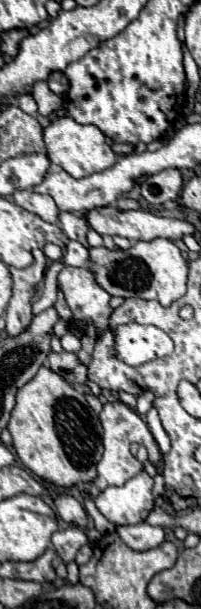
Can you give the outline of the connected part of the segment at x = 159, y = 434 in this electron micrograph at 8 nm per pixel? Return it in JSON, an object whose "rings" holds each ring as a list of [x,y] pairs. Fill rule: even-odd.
{"rings":[[[151,407],[151,409],[146,414],[146,419],[148,427],[155,441],[157,442],[162,454],[167,454],[171,449],[171,442],[161,424],[157,410]]]}

